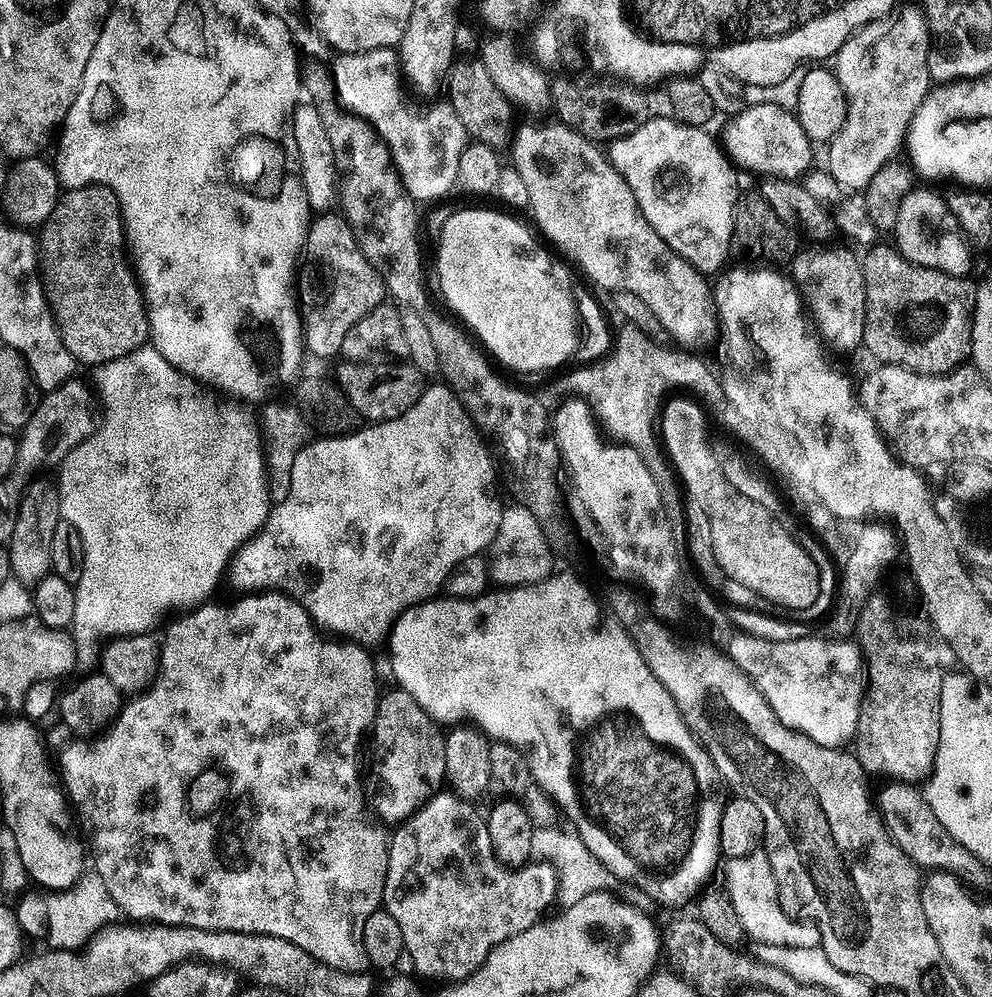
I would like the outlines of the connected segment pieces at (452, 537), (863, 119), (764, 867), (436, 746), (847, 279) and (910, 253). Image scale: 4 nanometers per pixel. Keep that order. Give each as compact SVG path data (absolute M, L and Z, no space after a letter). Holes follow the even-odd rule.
M429 383L418 402L414 402L414 406L410 406L410 410L406 410L406 414L398 418L372 422L364 426L368 428L360 426L342 436L325 435L301 448L296 455L294 470L290 470L290 486L286 498L281 504L271 505L264 527L240 548L230 565L230 580L232 576L233 586L240 588L236 590L279 590L301 604L321 629L361 646L373 646L372 644L379 640L381 643L387 637L392 623L406 609L439 597L447 585L448 576L454 566L462 562L462 558L481 555L492 547L494 534L498 534L498 522L502 522L505 509L496 493L496 464L492 461L487 446L483 444L485 441L480 429L460 404L459 398L452 393L447 383L439 383ZM424 574L428 576L428 580L420 580L420 576Z
M923 11L900 12L885 15L883 20L875 20L859 28L834 57L834 71L844 91L848 103L846 122L842 130L828 141L828 172L840 188L849 188L849 193L860 194L867 189L868 183L882 170L886 161L893 159L905 143L908 128L912 124L918 106L930 91L928 75L928 41L930 33Z
M756 849L750 854L740 858L727 859L726 878L724 878L725 891L728 893L728 900L734 906L736 915L739 918L741 931L750 936L757 945L776 945L776 946L797 946L816 948L820 945L820 932L815 925L805 921L799 921L795 917L790 917L781 908L778 902L777 882L774 880L773 871L770 870L769 858L763 849Z
M396 686L393 689L393 692L385 691L381 695L376 707L376 717L370 729L373 760L372 784L370 780L370 804L375 815L381 821L399 822L407 820L437 790L445 787L446 746L444 745L445 733L442 731L441 725L437 724L430 714L426 714L426 710L422 706L418 706L418 702L414 702L414 698L410 694L406 694L403 688Z
M832 246L801 247L790 262L790 279L796 285L801 297L818 329L819 335L829 345L837 344L840 348L860 348L864 338L866 322L866 282L864 281L864 265L859 255L855 256L848 248L828 248Z
M914 186L902 198L902 206L898 208L898 222L894 229L894 247L907 260L923 268L933 268L948 276L967 277L972 268L972 252L970 241L958 226L954 214L948 209L948 201L932 188Z

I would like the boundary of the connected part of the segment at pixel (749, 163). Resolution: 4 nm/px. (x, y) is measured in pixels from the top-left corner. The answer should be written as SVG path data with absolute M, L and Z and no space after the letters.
M749 104L741 107L727 122L722 146L739 169L761 172L764 178L796 182L811 166L814 145L806 130L802 130L795 111L774 104Z

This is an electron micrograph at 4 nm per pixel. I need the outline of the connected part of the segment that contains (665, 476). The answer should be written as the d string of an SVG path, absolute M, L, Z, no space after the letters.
M624 326L624 329L620 333L618 331L615 333L614 343L607 356L603 357L599 362L593 363L591 366L580 366L577 372L572 372L569 376L562 377L557 382L556 388L560 392L564 392L560 394L571 394L573 397L584 400L591 406L593 413L596 413L606 426L607 424L613 426L618 433L622 434L621 439L625 443L628 443L644 459L646 466L650 470L650 474L656 479L660 497L662 498L664 507L668 510L669 517L676 518L676 515L679 517L682 512L682 488L678 483L677 477L674 475L673 469L670 467L669 461L666 459L665 453L662 451L661 445L658 443L658 432L656 429L658 424L658 409L665 399L666 393L664 391L667 388L680 388L676 390L697 388L700 392L714 391L715 393L719 389L719 381L714 374L708 374L708 368L702 361L695 360L688 353L691 351L678 350L682 352L670 352L666 348L668 347L657 346L640 329Z

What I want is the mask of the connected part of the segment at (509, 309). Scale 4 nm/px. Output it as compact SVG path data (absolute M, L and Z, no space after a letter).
M464 208L461 212L454 213L441 226L440 241L436 244L436 276L440 279L440 292L444 295L445 302L461 316L459 319L466 325L467 331L483 345L487 355L497 365L505 364L512 372L548 372L551 368L556 368L559 364L566 363L568 359L571 361L575 357L576 345L580 343L576 302L573 293L571 291L567 292L560 285L560 280L556 277L555 270L552 269L552 260L548 257L547 250L532 237L533 229L531 227L528 229L522 221L515 220L514 217L507 216L507 214L512 214L507 211L504 212L495 212L492 208Z

